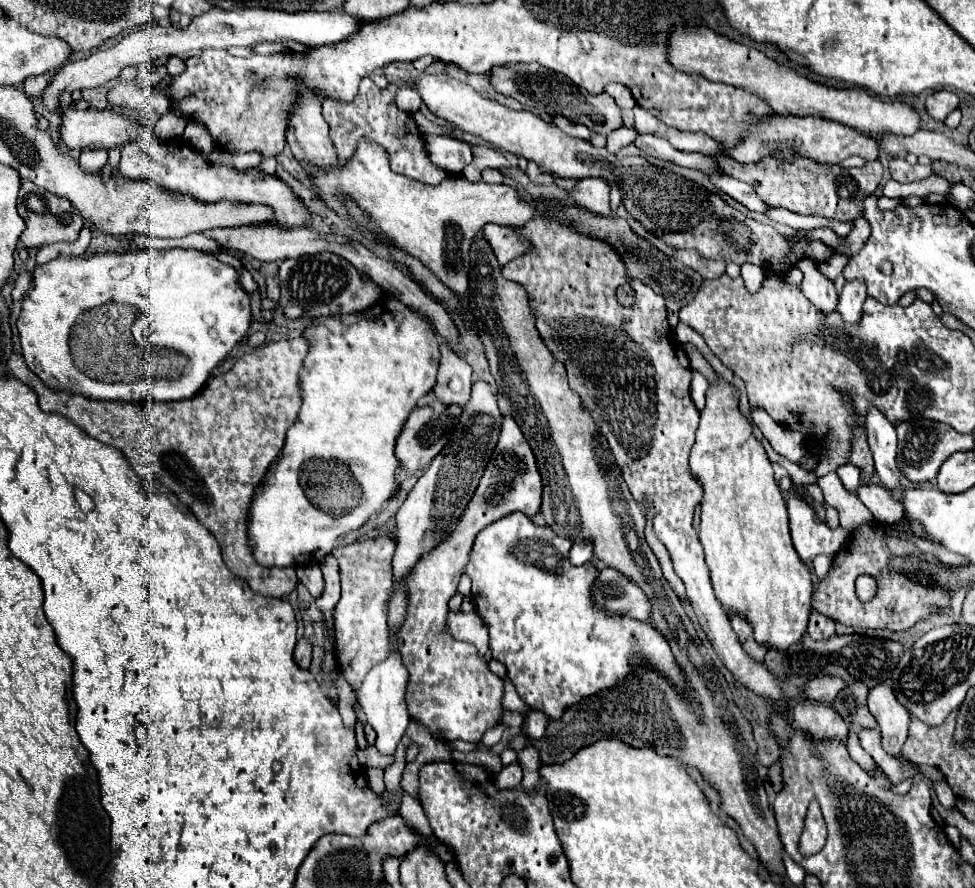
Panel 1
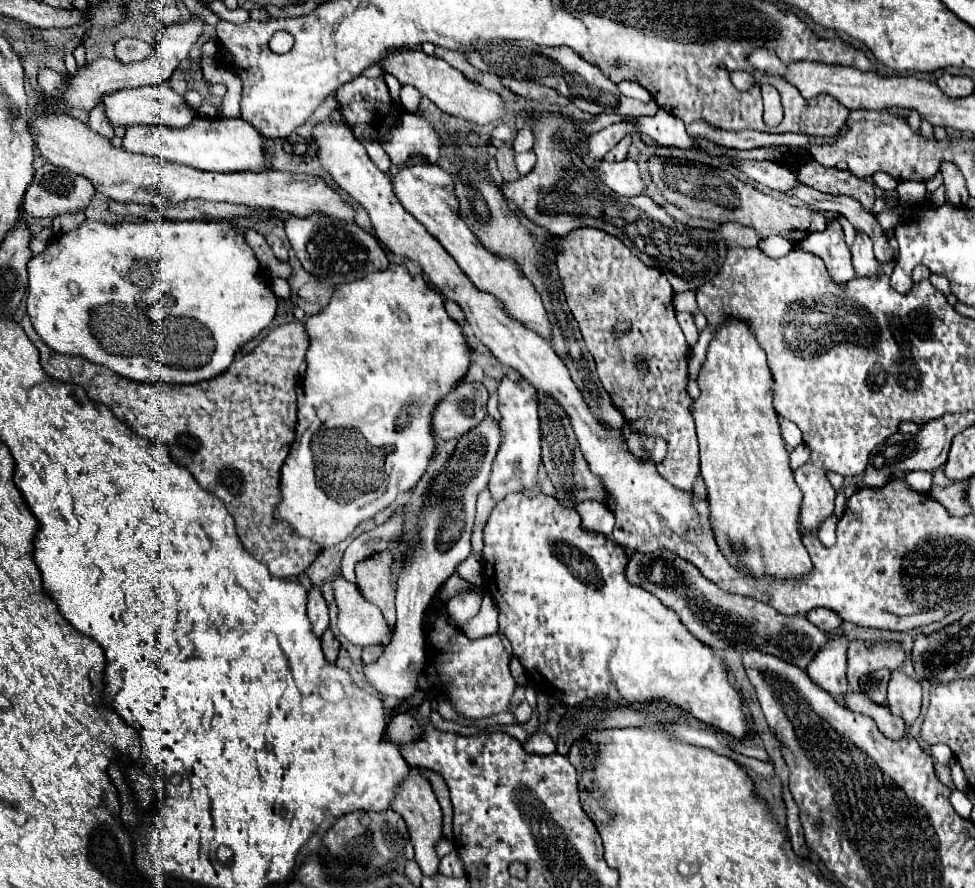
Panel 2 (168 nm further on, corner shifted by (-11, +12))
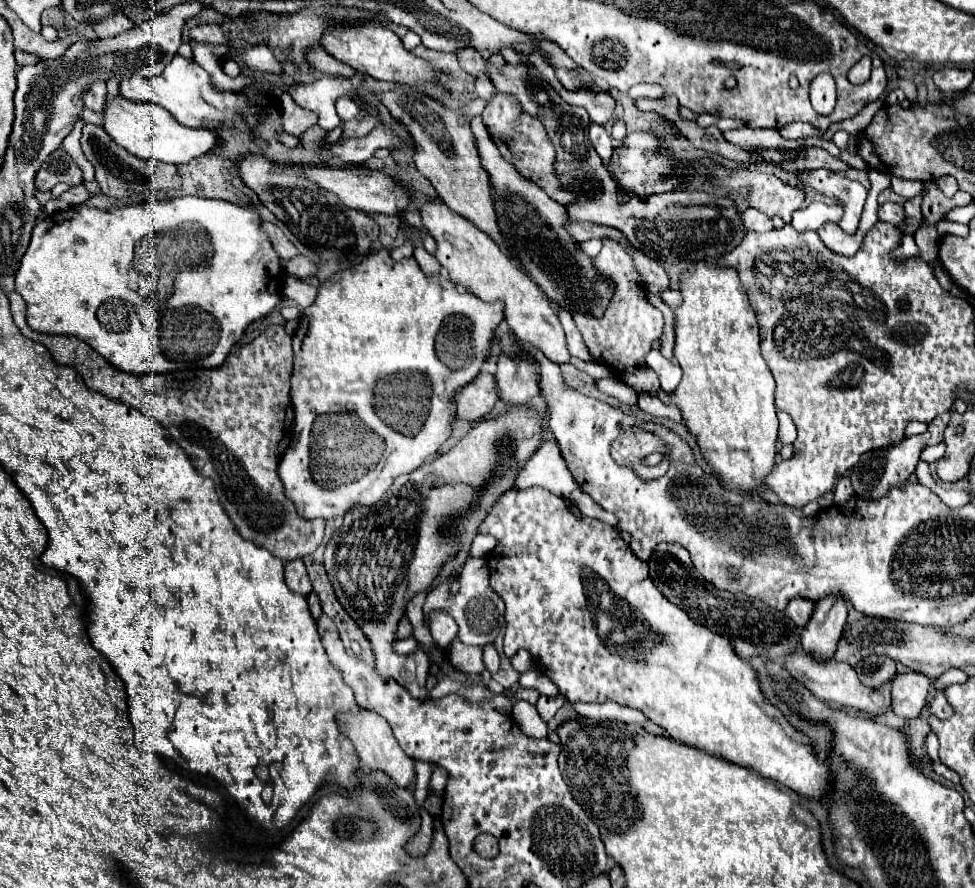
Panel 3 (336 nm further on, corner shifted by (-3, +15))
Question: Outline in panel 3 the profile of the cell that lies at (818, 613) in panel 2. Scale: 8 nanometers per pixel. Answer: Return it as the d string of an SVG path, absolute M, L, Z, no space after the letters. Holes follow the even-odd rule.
M792 599L786 607L786 613L798 627L804 627L814 613L814 603L808 599Z

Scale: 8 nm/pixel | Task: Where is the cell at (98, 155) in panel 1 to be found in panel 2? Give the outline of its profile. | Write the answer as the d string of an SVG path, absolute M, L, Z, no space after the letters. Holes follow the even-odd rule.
M102 102L90 112L90 128L94 132L106 136L106 138L112 138L114 136L114 128L112 128L112 124L108 122L108 118L104 114L104 104Z

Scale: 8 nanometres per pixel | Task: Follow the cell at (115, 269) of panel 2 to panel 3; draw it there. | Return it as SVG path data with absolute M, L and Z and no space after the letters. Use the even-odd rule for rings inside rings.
M192 195L178 197L172 201L128 205L116 211L100 211L100 209L92 209L86 205L78 205L68 211L56 211L34 227L30 247L24 253L20 269L16 273L16 291L24 297L28 305L26 317L28 317L30 329L38 333L46 333L46 335L74 335L80 341L88 343L96 353L104 355L108 363L112 363L116 369L126 371L130 375L220 367L230 347L236 341L240 341L240 337L244 335L246 327L262 319L264 315L268 315L272 307L282 299L280 285L282 285L280 257L272 249L266 233L260 229L258 213L254 209L242 209L238 205L232 205L220 199L202 199L202 197L192 197ZM188 227L194 227L194 233L188 233ZM198 249L202 249L202 255L196 255ZM158 295L160 295L160 301L158 301Z

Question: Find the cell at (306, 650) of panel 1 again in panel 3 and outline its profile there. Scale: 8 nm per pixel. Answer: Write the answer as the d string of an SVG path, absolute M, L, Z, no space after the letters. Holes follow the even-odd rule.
M300 559L292 561L292 563L286 563L286 585L294 593L300 593L304 597L308 597L312 593L312 583L310 583L306 567Z

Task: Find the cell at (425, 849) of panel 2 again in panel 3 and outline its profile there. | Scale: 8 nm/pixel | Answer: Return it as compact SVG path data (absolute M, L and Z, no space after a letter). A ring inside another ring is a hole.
M364 709L358 715L342 715L340 725L342 725L344 733L350 737L350 741L354 743L354 747L358 751L358 757L360 757L364 767L384 771L384 775L390 777L398 787L414 787L416 785L414 761L400 749L400 745L394 739L394 735L392 735L384 717Z

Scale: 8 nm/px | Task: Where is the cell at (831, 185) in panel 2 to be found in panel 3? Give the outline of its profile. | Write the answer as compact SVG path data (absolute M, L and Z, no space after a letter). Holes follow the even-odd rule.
M884 203L879 205L878 219L880 221L886 221L886 223L892 223L892 225L900 225L902 219L904 219L904 209L898 203Z

